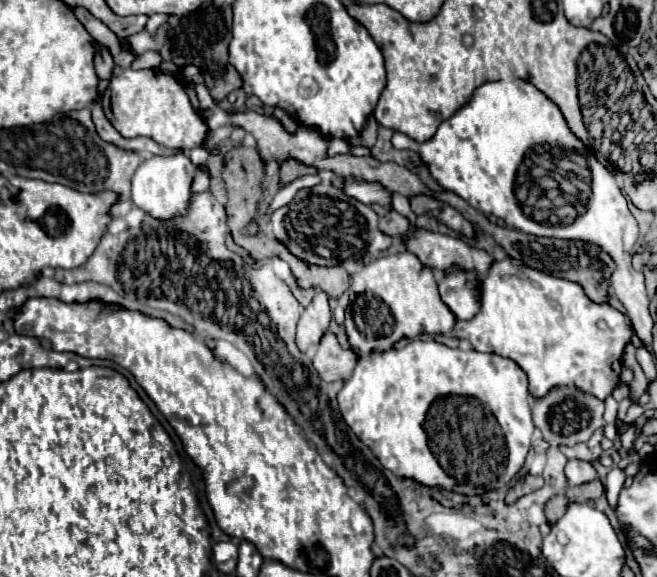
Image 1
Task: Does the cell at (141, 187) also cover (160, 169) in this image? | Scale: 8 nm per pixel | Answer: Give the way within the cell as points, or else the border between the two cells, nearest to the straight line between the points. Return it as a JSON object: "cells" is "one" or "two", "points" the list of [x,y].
{"cells":"one","points":[[144,179]]}

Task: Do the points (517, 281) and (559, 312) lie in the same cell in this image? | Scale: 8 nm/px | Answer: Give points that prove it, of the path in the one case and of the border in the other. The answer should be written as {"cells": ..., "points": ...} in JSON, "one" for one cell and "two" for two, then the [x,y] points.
{"cells":"one","points":[[537,297]]}

